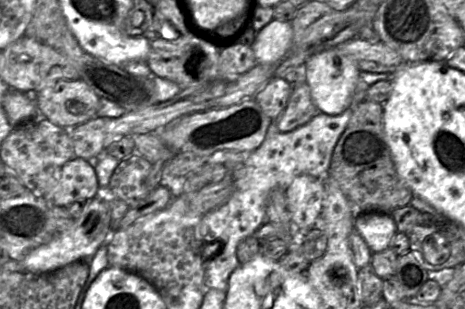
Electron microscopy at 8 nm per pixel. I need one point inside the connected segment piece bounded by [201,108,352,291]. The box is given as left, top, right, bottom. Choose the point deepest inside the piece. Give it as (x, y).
(308, 149)

